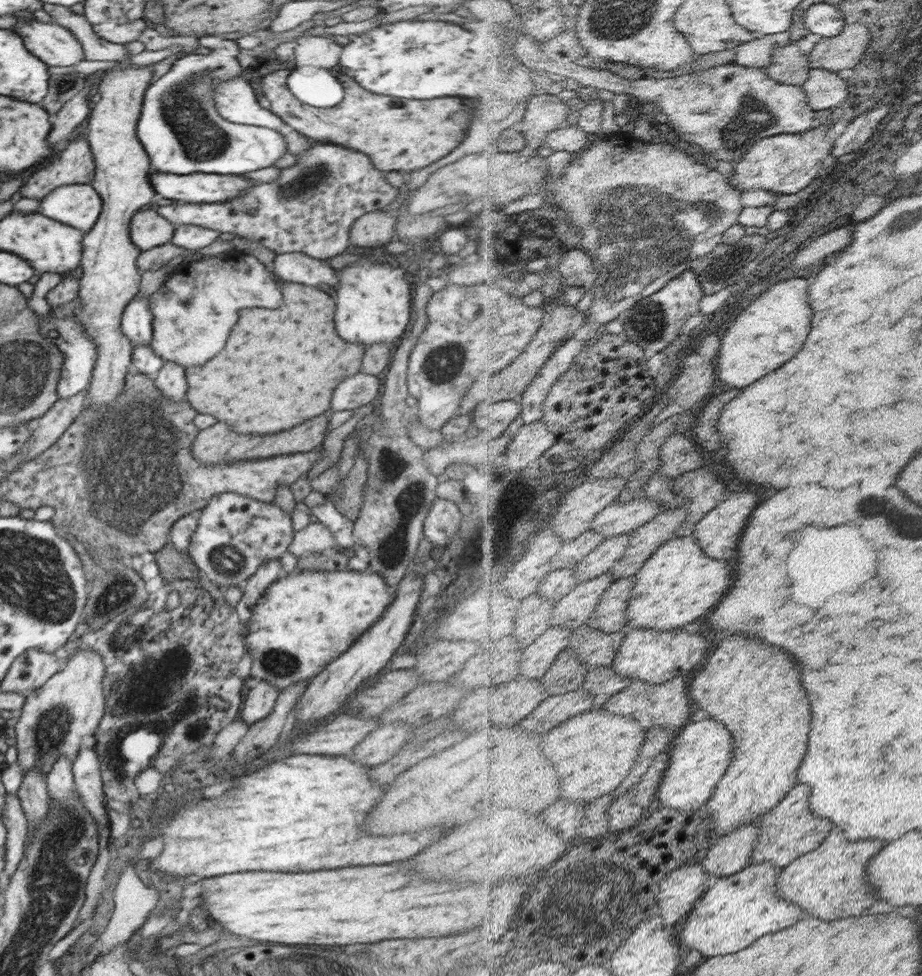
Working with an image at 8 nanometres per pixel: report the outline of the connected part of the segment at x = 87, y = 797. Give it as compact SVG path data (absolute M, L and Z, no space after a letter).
M95 746L80 747L72 760L72 772L75 780L76 792L81 796L82 806L90 812L96 822L98 836L104 825L100 823L100 816L104 816L104 804L107 798L102 790L102 777L100 777L100 762Z

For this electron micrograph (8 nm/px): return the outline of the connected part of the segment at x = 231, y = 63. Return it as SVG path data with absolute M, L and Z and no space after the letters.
M226 39L222 48L212 49L206 55L190 52L181 56L170 70L149 84L143 96L141 115L136 132L149 156L152 172L168 174L243 175L261 168L275 166L277 160L287 152L285 137L278 131L255 125L235 124L222 118L215 106L213 94L225 80L240 75L242 67L236 59L240 47L236 41Z

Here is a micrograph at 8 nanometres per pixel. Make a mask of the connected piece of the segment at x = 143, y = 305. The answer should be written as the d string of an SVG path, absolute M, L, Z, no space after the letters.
M134 295L123 312L120 330L130 340L132 348L148 346L153 340L153 321L149 297Z

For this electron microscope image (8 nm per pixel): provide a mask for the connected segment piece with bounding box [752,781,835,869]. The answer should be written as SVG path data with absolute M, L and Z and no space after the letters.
M801 781L773 812L763 817L763 826L763 833L757 842L752 864L770 861L782 869L791 866L801 856L820 848L835 828L835 824L830 819L814 813L813 788Z

